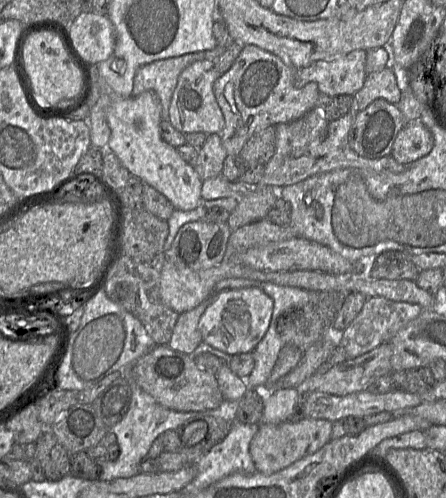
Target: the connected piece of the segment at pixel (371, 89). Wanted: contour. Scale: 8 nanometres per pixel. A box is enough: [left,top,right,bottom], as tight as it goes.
[350,67,402,114]

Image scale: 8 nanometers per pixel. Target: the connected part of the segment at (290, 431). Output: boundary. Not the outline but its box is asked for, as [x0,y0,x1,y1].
[250,417,332,475]

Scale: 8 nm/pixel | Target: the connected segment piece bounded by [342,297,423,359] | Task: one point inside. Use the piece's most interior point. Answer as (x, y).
(381, 319)

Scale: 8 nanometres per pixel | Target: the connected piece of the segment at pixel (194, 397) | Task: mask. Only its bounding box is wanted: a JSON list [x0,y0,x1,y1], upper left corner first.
[133,346,224,412]

